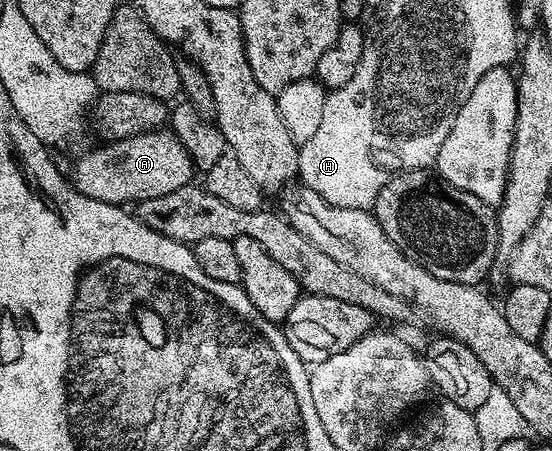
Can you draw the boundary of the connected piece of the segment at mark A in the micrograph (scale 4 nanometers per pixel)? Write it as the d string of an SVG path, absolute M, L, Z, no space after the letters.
M170 130L143 132L130 138L122 138L99 145L84 152L76 160L70 172L70 183L86 198L98 198L121 206L132 206L146 198L162 198L162 194L174 194L174 190L193 183L194 169L186 146Z

